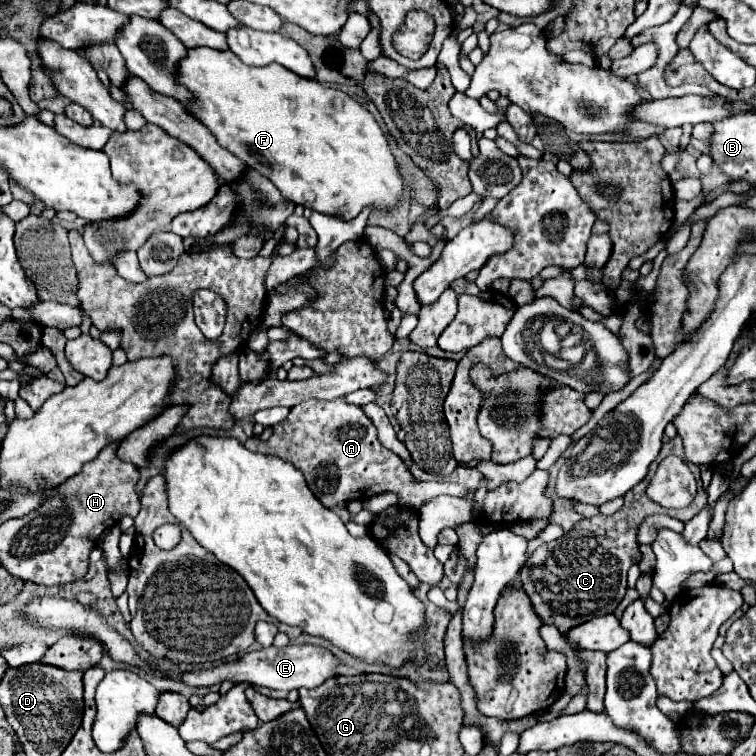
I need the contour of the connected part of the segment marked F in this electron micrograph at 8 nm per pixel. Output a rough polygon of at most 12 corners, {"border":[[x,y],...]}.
{"border":[[190,48],[184,108],[286,200],[354,218],[404,180],[342,90]]}

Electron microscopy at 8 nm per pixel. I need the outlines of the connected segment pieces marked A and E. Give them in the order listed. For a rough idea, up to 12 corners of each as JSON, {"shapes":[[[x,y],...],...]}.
{"shapes":[[[344,398],[290,408],[252,452],[300,468],[326,508],[394,492],[420,510],[418,482]],[[314,644],[268,646],[232,664],[182,674],[272,690],[318,688],[344,666]]]}

